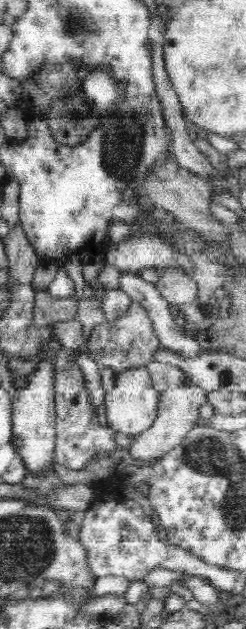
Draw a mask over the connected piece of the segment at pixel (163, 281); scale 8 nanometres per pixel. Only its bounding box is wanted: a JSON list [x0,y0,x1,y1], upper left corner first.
[155,269,199,305]

